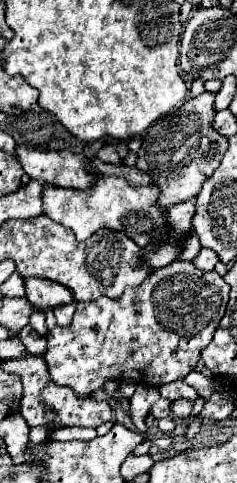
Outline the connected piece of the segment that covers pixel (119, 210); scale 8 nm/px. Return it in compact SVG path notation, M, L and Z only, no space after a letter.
M99 175L95 185L89 189L61 189L43 185L43 213L53 221L69 227L75 231L79 241L89 239L95 231L107 227L115 231L123 231L129 235L139 247L149 243L157 243L163 239L165 227L165 213L163 209L155 207L155 199L159 197L159 189L155 185L141 185L133 187L123 177L109 177Z

